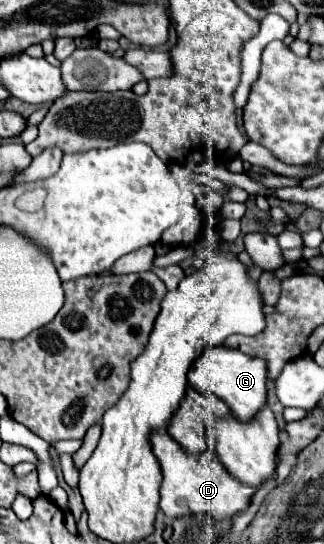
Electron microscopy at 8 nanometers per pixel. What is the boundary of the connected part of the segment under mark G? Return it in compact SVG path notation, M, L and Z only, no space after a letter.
M210 346L192 366L188 374L188 384L194 390L208 392L224 400L230 408L230 412L244 424L252 422L256 414L268 404L268 364L262 358L246 356L238 350L226 350L224 346Z

